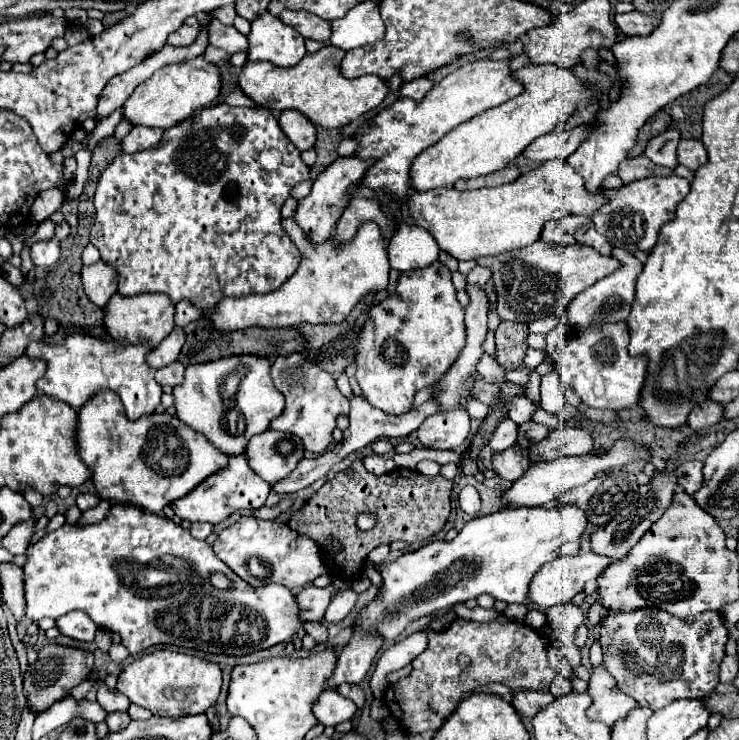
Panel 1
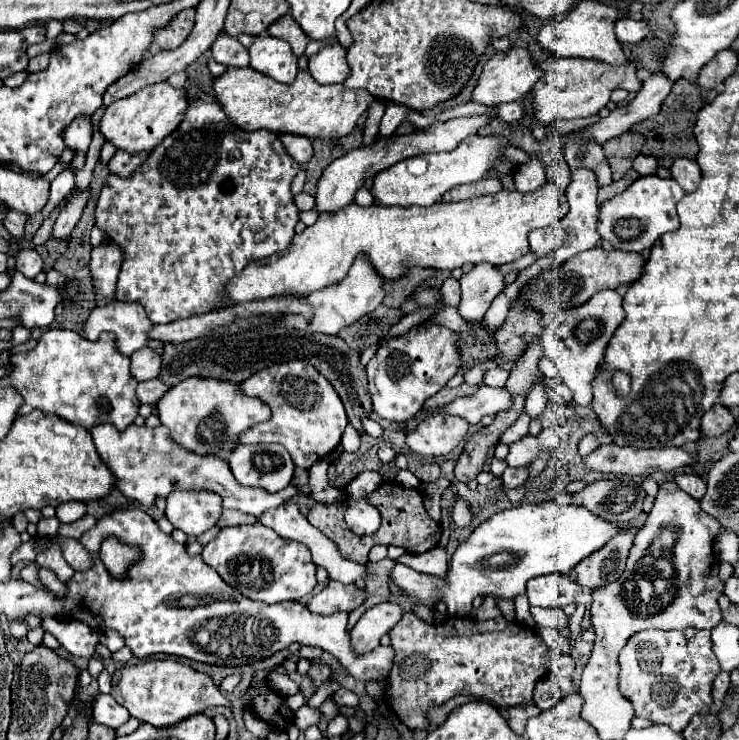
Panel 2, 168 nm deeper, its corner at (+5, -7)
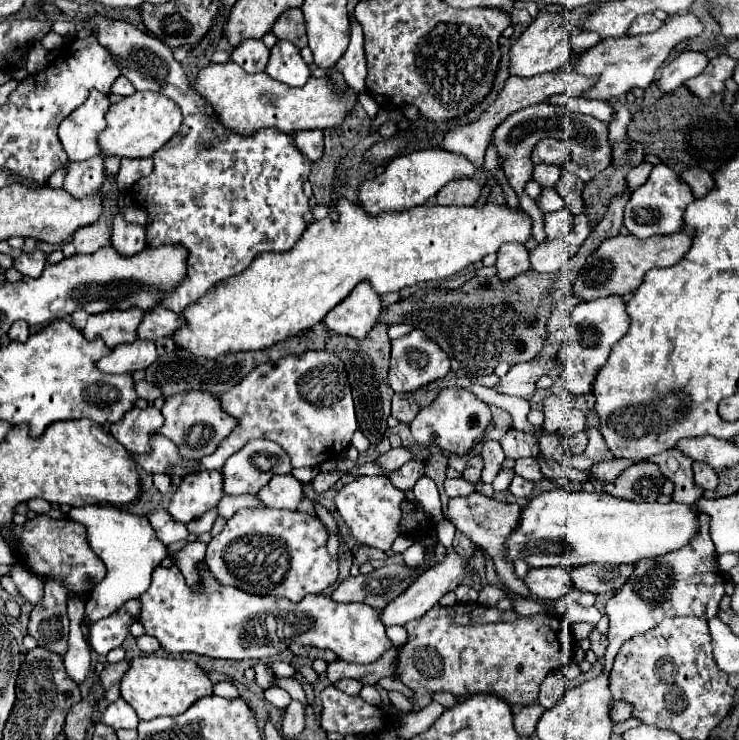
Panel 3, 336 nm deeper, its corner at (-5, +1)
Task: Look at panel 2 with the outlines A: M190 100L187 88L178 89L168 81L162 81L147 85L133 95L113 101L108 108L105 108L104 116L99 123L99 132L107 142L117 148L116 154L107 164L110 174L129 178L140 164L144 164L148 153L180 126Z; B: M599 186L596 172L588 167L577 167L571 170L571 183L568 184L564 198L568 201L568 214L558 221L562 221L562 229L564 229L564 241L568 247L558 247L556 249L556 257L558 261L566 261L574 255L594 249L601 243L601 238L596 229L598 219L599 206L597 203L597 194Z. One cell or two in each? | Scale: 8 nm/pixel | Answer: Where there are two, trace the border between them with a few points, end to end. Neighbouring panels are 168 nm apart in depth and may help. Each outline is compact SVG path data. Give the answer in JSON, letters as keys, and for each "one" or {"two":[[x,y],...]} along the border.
{"A":{"two":[[117,150],[124,149],[130,153],[147,153]]},"B":"one"}

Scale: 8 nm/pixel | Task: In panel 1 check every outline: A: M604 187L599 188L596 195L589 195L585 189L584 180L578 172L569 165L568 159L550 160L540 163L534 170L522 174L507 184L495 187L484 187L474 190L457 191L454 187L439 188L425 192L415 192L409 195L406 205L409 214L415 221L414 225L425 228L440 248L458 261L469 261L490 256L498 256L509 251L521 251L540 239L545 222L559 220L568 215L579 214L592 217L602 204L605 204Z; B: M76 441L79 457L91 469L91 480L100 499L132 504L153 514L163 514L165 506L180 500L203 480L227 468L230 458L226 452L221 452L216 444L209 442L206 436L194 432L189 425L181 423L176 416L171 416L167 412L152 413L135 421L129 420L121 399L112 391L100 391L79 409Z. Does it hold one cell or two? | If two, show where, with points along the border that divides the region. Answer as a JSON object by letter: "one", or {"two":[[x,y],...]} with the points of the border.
{"A":"one","B":"one"}

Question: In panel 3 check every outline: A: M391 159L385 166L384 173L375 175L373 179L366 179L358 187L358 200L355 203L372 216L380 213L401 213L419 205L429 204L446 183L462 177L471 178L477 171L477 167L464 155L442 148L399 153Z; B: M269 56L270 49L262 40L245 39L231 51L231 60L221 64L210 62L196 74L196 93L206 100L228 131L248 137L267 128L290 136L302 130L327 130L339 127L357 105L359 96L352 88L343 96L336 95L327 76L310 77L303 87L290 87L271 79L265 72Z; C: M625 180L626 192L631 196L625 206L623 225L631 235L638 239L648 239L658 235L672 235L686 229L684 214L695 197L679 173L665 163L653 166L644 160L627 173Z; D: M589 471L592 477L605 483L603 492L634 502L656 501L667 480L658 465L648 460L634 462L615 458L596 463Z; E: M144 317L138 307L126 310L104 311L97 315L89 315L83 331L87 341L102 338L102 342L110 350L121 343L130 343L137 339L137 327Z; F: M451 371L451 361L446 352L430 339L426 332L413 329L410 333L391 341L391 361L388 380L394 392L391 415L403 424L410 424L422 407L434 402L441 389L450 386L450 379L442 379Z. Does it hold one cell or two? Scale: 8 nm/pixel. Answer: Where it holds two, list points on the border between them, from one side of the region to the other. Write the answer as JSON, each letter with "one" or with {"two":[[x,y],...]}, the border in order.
{"A":"one","B":{"two":[[231,60],[250,73],[264,72]]},"C":{"two":[[653,166],[648,173],[646,181],[630,193]]},"D":{"two":[[635,463],[628,466],[614,480],[605,483]]},"E":"one","F":{"two":[[441,378],[430,381],[414,390],[395,392]]}}

